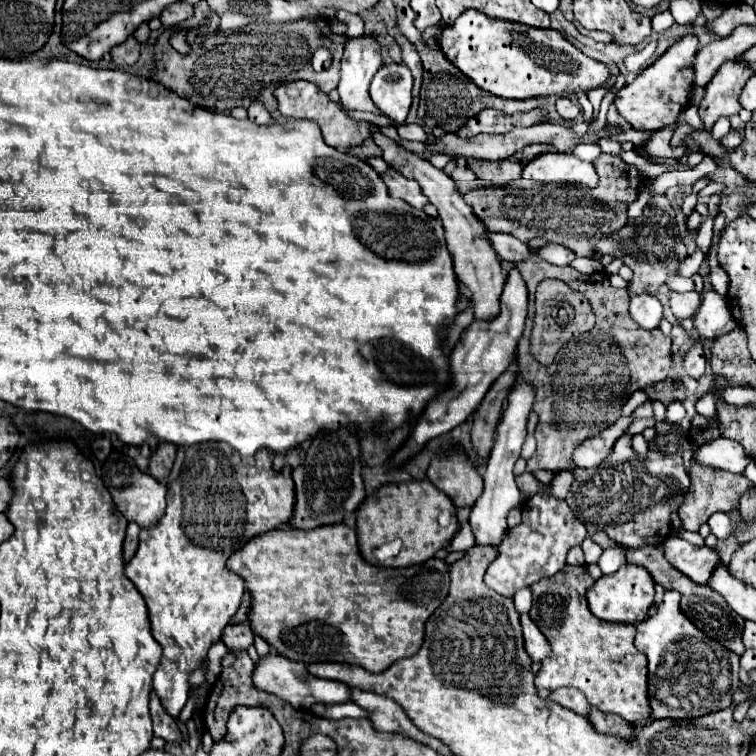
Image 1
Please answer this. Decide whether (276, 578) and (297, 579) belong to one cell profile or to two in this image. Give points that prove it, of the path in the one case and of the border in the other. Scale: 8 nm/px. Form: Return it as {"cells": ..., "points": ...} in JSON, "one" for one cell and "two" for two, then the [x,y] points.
{"cells":"one","points":[[285,584]]}

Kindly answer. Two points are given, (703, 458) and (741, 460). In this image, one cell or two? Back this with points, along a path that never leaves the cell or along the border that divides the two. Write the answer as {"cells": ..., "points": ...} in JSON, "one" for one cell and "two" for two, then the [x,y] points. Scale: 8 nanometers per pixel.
{"cells":"one","points":[[722,455]]}

